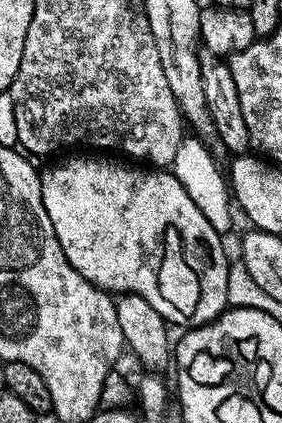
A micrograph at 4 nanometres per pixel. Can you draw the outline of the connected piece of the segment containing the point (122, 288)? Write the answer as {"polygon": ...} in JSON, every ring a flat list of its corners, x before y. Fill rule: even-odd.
{"polygon":[[74,153,71,155,74,155,71,159,66,159,63,163,48,168,47,171,43,170,41,176,44,209,48,209,48,221,52,221,52,229,56,229,56,241,60,243,60,249,63,250,64,257,70,262,72,269,76,269,76,273,80,273,80,277,101,287,103,291,126,292,144,297,145,301,148,301,148,304,160,313,160,317,165,319,167,324,174,326,175,323,176,326,182,327,181,329,189,329,213,323,215,317,221,315,228,307,226,298,228,297,228,273,231,260,226,259,226,251,222,248,223,236,216,229,212,229,212,225,208,225,204,213,200,213,200,209,196,209,192,197,188,197,184,185,180,185,178,178,166,169,147,169,145,166,131,165,129,162,126,162,127,164,117,163,114,159,105,159,102,156,105,154,102,153]]}

